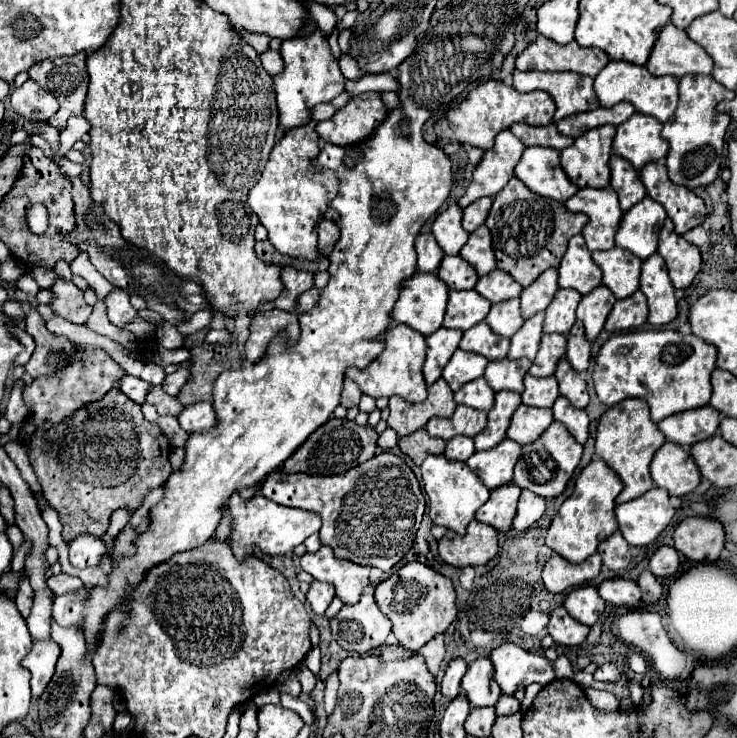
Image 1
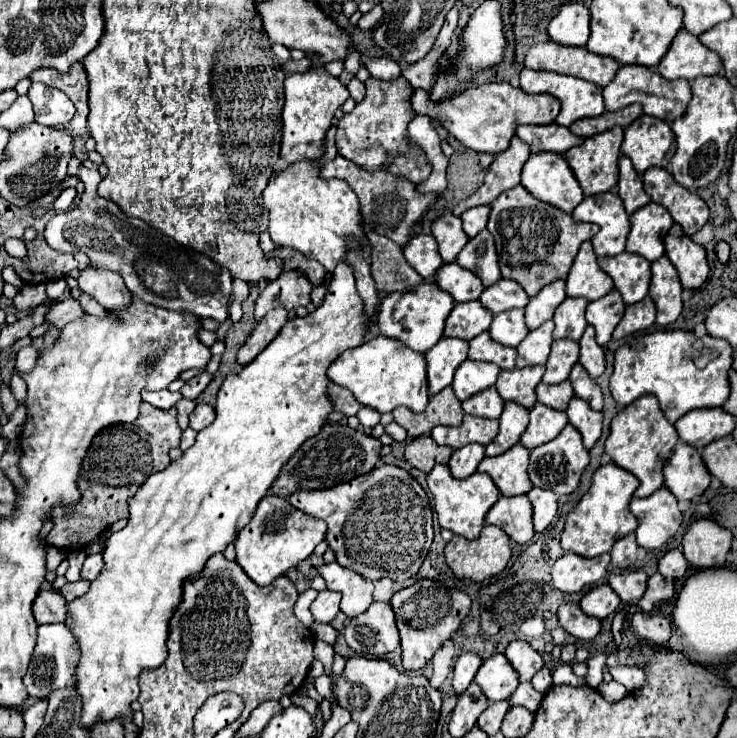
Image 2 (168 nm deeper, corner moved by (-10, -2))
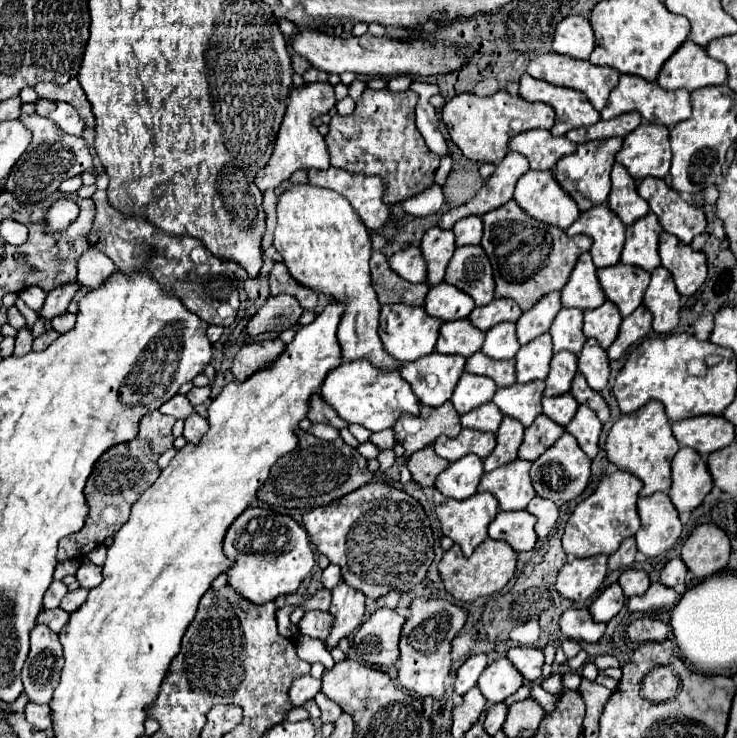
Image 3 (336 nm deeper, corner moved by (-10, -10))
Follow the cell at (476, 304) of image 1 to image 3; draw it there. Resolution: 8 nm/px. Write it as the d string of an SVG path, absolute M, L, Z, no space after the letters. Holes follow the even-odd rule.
M467 319L447 321L441 325L435 349L445 355L461 355L467 359L481 349L483 339L485 333L477 331L477 327L473 327Z

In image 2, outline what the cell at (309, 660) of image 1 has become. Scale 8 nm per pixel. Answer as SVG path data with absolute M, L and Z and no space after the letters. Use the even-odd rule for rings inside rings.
M323 674L320 677L314 678L314 687L322 697L329 699L333 702L332 684L330 677Z

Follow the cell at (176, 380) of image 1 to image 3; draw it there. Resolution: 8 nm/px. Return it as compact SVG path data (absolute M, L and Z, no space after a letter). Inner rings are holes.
M193 387L189 393L187 393L187 399L193 403L193 405L199 405L203 403L211 393L211 387Z

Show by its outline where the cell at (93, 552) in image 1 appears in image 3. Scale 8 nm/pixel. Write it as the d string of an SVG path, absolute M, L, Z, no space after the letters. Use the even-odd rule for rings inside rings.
M81 563L81 567L77 569L75 577L77 577L77 581L79 581L79 585L81 585L83 589L93 589L93 587L97 587L97 585L101 583L101 579L103 579L101 567L97 567L97 565L93 565L93 563Z

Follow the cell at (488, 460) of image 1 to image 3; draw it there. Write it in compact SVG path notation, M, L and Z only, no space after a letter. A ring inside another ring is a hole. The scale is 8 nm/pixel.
M515 459L491 473L485 473L479 483L479 493L489 491L491 495L495 495L503 511L525 509L527 503L535 497L529 469L529 461Z

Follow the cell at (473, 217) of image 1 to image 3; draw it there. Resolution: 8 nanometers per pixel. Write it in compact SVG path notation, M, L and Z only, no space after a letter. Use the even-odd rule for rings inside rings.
M463 217L459 223L453 227L455 233L455 245L479 245L481 243L481 233L483 233L483 223L481 217Z

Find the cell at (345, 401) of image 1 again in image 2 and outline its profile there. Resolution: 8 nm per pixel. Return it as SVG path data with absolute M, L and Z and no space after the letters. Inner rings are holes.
M331 383L331 387L329 387L329 395L331 395L331 399L333 399L337 411L345 413L347 417L359 413L361 403L357 403L355 395L351 395L351 391L347 391L345 387L339 387L337 383Z

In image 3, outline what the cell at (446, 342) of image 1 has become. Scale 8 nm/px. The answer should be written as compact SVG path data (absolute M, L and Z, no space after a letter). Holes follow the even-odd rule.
M433 351L401 367L401 377L411 385L421 405L443 405L463 375L465 359L459 355L439 355Z

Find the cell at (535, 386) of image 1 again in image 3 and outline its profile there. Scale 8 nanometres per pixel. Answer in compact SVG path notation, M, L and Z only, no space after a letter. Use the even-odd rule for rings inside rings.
M571 393L559 395L559 397L543 397L543 413L551 417L561 427L567 427L567 423L577 413L579 403L573 399Z

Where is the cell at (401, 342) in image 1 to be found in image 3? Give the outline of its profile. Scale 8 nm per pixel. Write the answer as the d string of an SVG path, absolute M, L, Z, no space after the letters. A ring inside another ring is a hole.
M367 359L341 363L335 367L321 387L321 397L337 411L341 419L345 419L345 423L359 423L369 431L393 427L405 413L419 415L419 401L411 387L399 379L399 371L375 371Z

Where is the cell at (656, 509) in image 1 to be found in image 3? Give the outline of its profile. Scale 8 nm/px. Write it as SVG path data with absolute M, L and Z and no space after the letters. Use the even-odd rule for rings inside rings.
M653 493L637 501L641 529L635 533L637 549L645 557L657 557L671 549L681 535L681 521L667 493Z

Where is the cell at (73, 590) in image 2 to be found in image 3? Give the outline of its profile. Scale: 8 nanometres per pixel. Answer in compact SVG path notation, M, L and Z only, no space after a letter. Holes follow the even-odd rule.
M75 589L75 591L69 591L65 597L63 597L63 601L61 601L61 609L63 611L67 611L67 613L73 613L73 611L77 611L83 603L85 603L85 599L87 599L87 591L85 589Z

